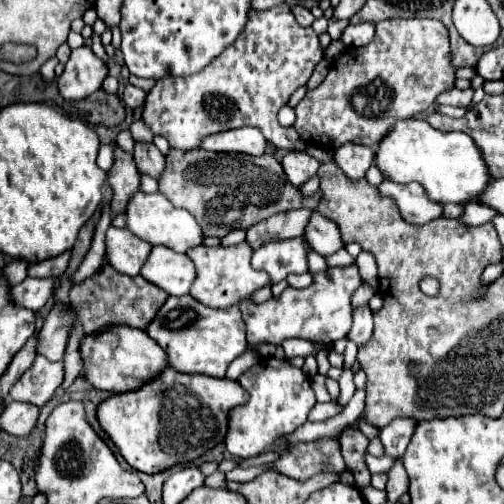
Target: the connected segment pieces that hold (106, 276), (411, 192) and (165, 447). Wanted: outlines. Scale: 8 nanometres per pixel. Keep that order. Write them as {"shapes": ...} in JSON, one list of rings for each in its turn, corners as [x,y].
{"shapes":[[[[106,267],[98,275],[70,289],[70,301],[74,303],[74,309],[76,309],[80,325],[84,327],[84,333],[88,335],[102,331],[104,327],[114,325],[114,323],[124,323],[130,327],[144,329],[152,321],[152,315],[156,315],[156,311],[160,309],[166,297],[168,297],[166,291],[142,279],[142,275],[130,277],[130,275],[118,273],[112,267]]],[[[384,181],[378,189],[382,195],[396,199],[396,203],[400,207],[400,215],[408,223],[424,225],[442,215],[444,207],[440,203],[430,201],[424,187],[420,187],[420,183],[400,185],[394,181]]],[[[166,367],[136,391],[114,393],[104,399],[96,417],[128,465],[142,473],[158,473],[172,465],[190,463],[224,441],[228,411],[248,401],[238,381],[208,375],[184,375]]]]}

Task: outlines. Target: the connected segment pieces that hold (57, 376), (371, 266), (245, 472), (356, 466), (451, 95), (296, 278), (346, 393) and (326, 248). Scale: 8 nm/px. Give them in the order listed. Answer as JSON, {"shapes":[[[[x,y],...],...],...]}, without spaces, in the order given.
{"shapes":[[[[36,357],[32,367],[28,367],[22,377],[10,389],[10,399],[24,401],[42,407],[54,395],[54,391],[64,381],[64,361],[50,361],[46,357]]],[[[362,251],[356,259],[360,275],[362,275],[362,283],[370,285],[374,291],[378,291],[378,269],[376,269],[376,261],[372,259],[372,255],[368,255],[366,251]]],[[[266,463],[266,465],[260,465],[257,467],[241,468],[238,467],[226,474],[226,480],[236,482],[251,481],[256,478],[260,473],[266,470],[270,470],[274,467],[274,463]]],[[[348,427],[343,430],[340,437],[341,453],[346,467],[354,471],[356,487],[364,489],[370,485],[370,471],[364,465],[364,453],[368,447],[368,437],[359,429]]],[[[452,89],[448,93],[442,93],[438,95],[436,103],[438,105],[454,105],[454,107],[468,107],[470,101],[472,101],[472,95],[474,95],[474,89]]],[[[304,273],[304,275],[288,275],[286,281],[294,289],[306,289],[308,285],[312,285],[312,275],[310,273]]],[[[344,370],[338,379],[340,395],[336,400],[336,403],[340,406],[345,406],[356,391],[356,387],[353,382],[353,375],[354,374],[351,370]]],[[[318,211],[316,215],[312,215],[312,223],[308,223],[306,235],[308,235],[312,249],[324,259],[328,255],[334,255],[340,247],[344,247],[344,241],[340,237],[336,223],[332,223],[330,219],[324,219]]]]}

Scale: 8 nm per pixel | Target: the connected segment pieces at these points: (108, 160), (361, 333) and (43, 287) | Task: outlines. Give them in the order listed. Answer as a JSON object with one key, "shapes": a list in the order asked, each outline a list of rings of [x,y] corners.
{"shapes":[[[[110,141],[110,143],[106,143],[106,145],[102,145],[100,147],[100,153],[98,153],[98,165],[104,169],[104,171],[108,171],[110,167],[112,167],[112,163],[114,163],[114,141]]],[[[368,307],[354,309],[354,325],[348,333],[348,339],[360,347],[364,347],[372,339],[372,311]]],[[[26,277],[22,283],[14,285],[10,291],[10,299],[14,305],[38,311],[52,295],[54,279],[30,279]]]]}

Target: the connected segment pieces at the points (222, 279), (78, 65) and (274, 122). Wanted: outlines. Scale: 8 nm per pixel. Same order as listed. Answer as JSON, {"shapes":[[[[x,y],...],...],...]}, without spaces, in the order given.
{"shapes":[[[[242,241],[232,247],[200,245],[192,251],[188,251],[188,257],[196,265],[196,273],[198,273],[196,283],[190,289],[190,295],[208,307],[230,307],[230,305],[238,303],[240,299],[250,297],[254,291],[266,287],[270,283],[270,277],[266,271],[252,269],[252,265],[250,265],[252,253],[254,253],[254,249],[248,241]]],[[[88,47],[74,49],[64,73],[58,79],[58,91],[64,99],[86,99],[100,89],[108,67]]],[[[284,1],[272,9],[266,9],[266,11],[250,9],[248,21],[246,21],[244,29],[240,31],[240,35],[236,37],[236,41],[230,47],[226,47],[222,55],[214,57],[208,63],[208,67],[198,71],[196,75],[164,77],[164,79],[156,81],[156,85],[152,87],[152,91],[146,97],[142,121],[154,135],[166,137],[170,147],[180,149],[180,151],[200,149],[202,141],[208,135],[238,129],[244,125],[252,125],[252,127],[258,127],[264,133],[264,137],[278,149],[305,152],[308,143],[304,143],[294,129],[282,127],[276,117],[278,117],[278,111],[288,103],[290,95],[298,87],[308,83],[314,67],[320,63],[322,57],[324,57],[324,51],[320,49],[318,35],[314,33],[312,27],[300,29],[300,25],[296,23],[296,19],[292,15],[292,7],[288,1]]]]}

